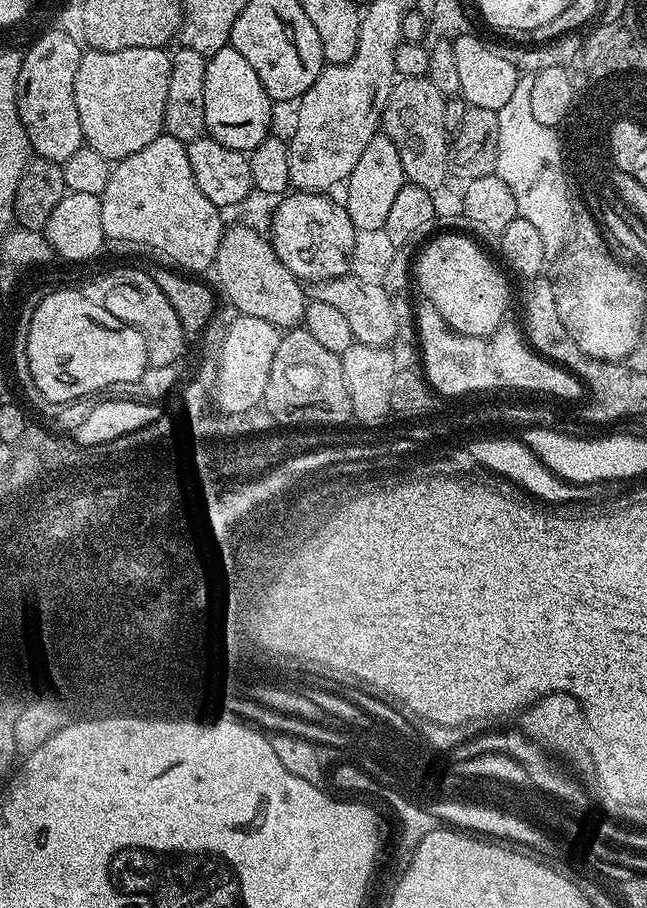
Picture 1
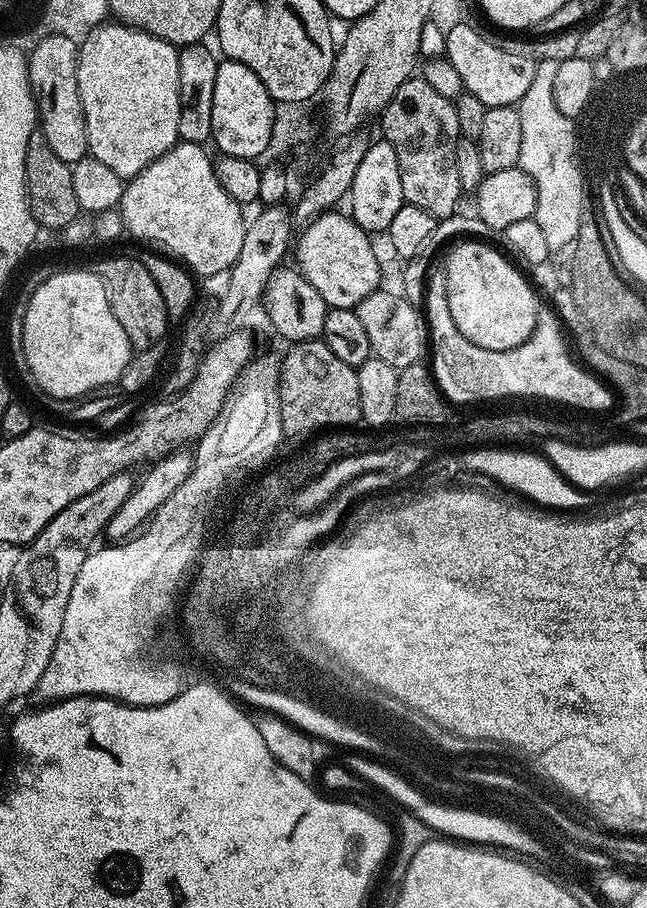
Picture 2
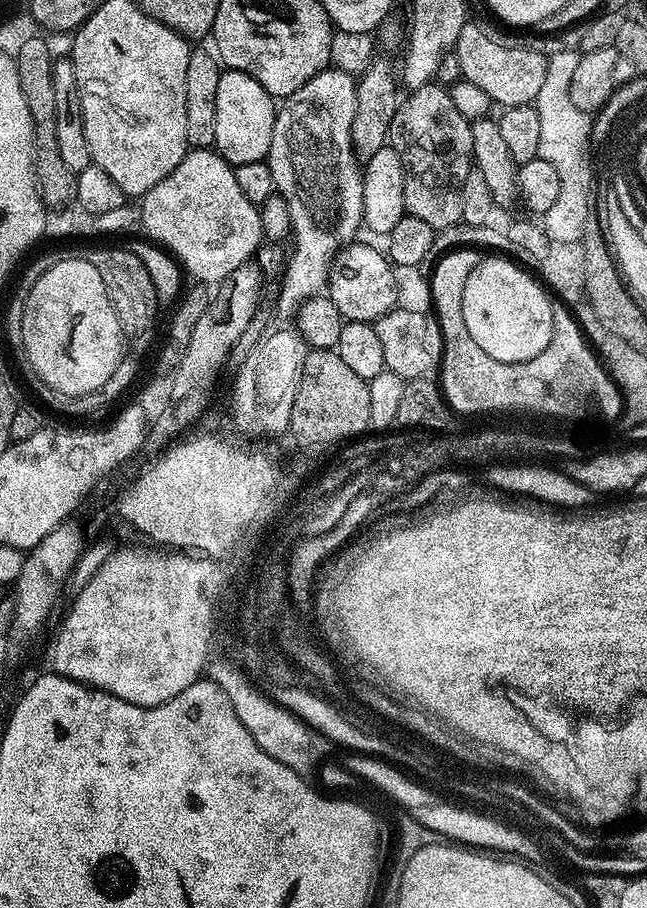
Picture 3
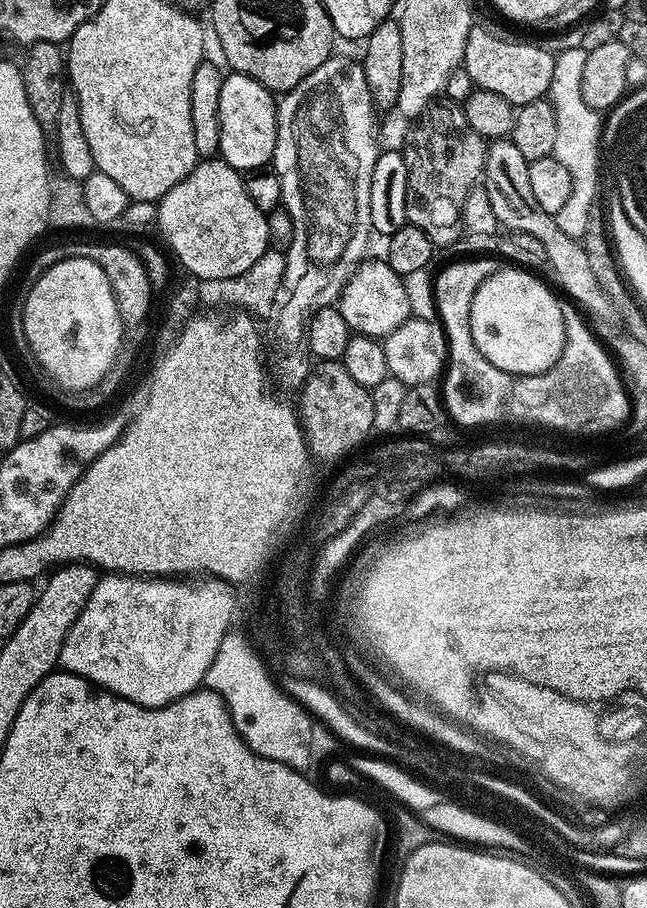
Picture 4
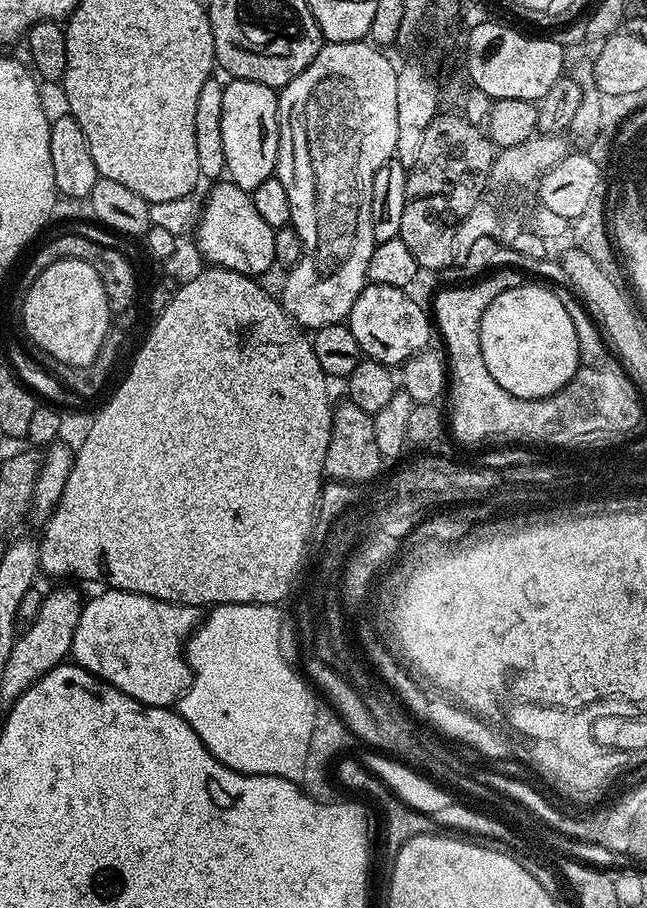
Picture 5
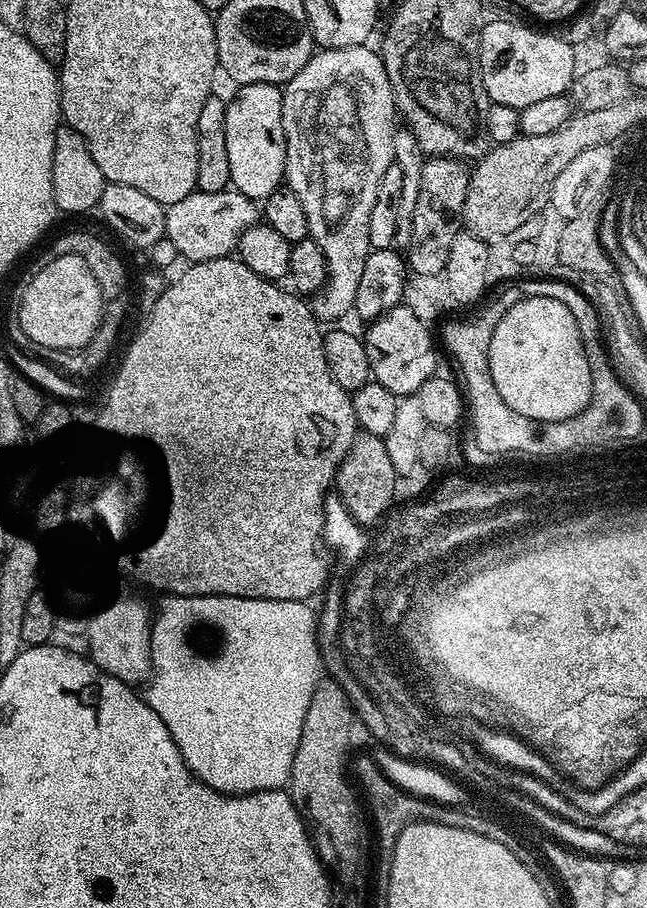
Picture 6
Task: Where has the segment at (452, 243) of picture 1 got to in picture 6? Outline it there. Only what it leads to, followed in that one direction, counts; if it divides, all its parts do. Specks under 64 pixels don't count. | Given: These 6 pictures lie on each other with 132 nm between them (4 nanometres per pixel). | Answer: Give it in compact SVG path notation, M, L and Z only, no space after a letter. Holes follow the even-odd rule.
M527 297L502 314L490 340L489 365L493 370L508 368L504 373L499 373L498 394L507 406L530 420L558 422L574 418L591 401L591 368L579 336L578 323L574 320L574 314L554 298Z

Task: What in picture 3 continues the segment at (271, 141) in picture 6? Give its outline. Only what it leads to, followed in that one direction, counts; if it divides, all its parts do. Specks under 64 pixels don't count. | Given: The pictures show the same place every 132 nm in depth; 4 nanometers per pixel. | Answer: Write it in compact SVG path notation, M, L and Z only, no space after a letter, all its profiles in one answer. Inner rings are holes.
M221 71L218 78L218 111L214 117L215 151L223 160L235 166L265 159L274 138L277 101L250 74Z

